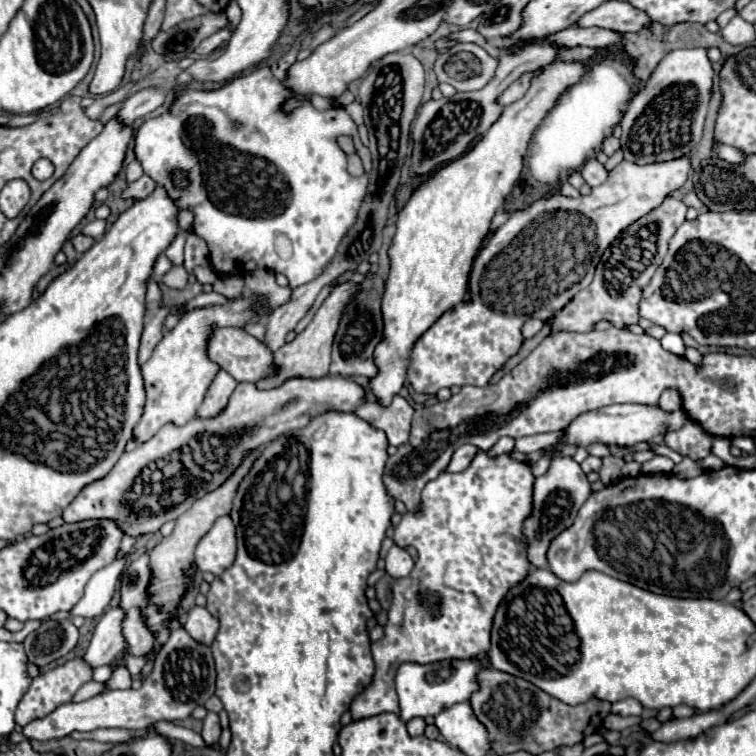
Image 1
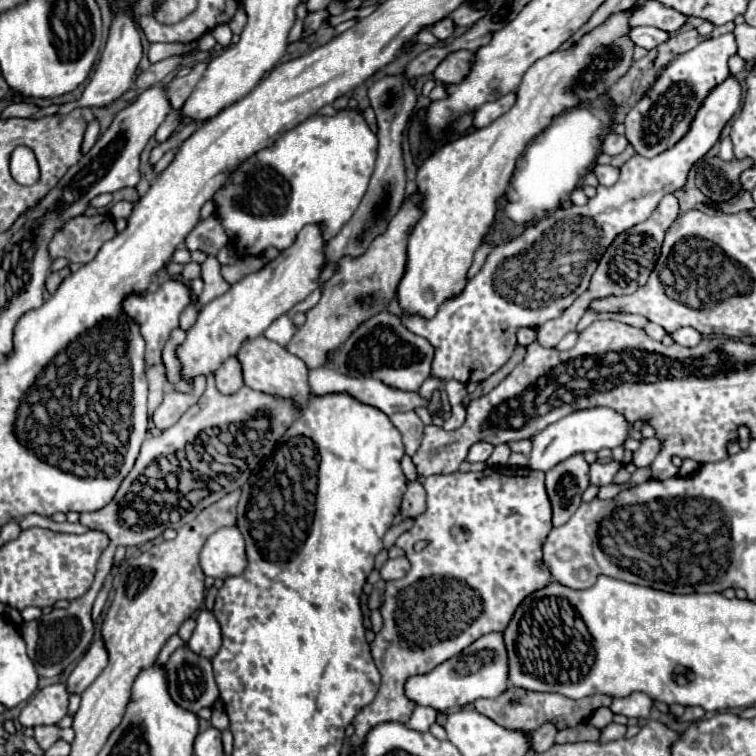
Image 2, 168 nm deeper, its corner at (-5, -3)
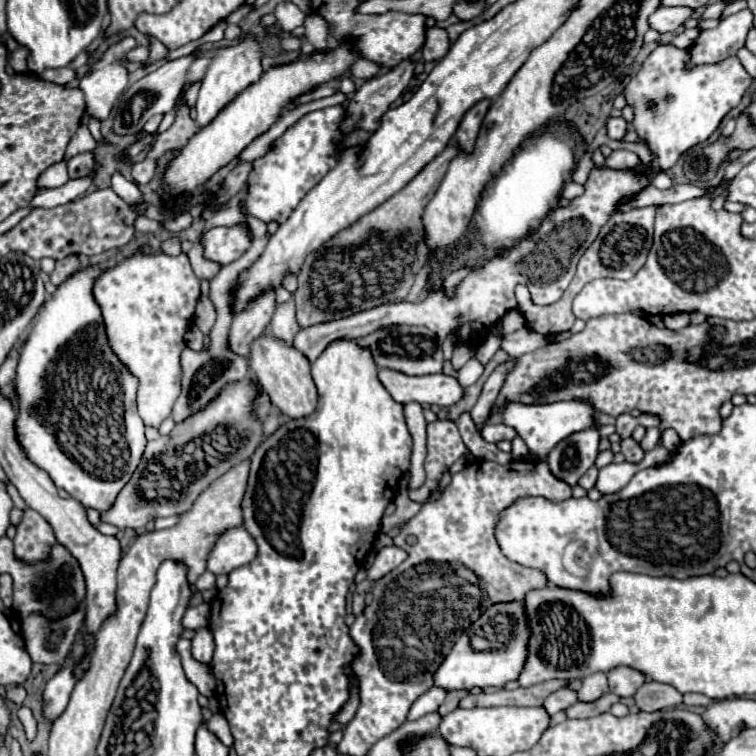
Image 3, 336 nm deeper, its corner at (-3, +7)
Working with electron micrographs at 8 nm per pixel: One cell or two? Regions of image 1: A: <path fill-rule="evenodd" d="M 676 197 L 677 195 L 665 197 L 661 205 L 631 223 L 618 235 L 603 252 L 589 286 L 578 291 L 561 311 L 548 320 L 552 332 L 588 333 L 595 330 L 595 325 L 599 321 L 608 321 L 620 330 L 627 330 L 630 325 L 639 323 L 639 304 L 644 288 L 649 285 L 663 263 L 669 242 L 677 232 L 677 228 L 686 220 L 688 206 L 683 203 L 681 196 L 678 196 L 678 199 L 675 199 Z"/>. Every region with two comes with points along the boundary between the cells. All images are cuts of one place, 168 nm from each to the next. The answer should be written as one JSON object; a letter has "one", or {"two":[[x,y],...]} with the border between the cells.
{"A":"one"}

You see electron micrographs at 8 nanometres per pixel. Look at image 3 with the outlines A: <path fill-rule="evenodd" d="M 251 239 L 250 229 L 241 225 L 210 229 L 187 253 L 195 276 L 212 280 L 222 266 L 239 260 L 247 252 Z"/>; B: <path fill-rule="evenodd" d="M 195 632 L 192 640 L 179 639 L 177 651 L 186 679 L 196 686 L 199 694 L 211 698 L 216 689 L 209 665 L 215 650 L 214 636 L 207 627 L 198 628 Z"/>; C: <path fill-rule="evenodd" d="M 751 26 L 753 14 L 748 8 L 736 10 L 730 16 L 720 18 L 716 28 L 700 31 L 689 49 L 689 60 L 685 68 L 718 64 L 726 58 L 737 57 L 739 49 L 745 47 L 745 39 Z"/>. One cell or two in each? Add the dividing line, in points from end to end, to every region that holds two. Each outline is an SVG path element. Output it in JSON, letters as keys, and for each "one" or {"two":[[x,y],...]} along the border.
{"A":{"two":[[201,242],[203,254],[208,259],[222,265]]},"B":{"two":[[191,640],[190,653],[199,661],[208,664]]},"C":"one"}

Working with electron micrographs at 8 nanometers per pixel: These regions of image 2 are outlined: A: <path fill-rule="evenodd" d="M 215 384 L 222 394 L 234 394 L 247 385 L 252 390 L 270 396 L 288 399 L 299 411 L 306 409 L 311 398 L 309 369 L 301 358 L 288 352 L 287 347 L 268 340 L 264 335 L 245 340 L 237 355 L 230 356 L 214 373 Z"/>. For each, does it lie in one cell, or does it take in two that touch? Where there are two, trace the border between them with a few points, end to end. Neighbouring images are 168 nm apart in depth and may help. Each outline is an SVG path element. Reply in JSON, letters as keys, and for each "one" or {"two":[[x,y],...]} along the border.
{"A":{"two":[[237,355],[242,370],[245,384]]}}

